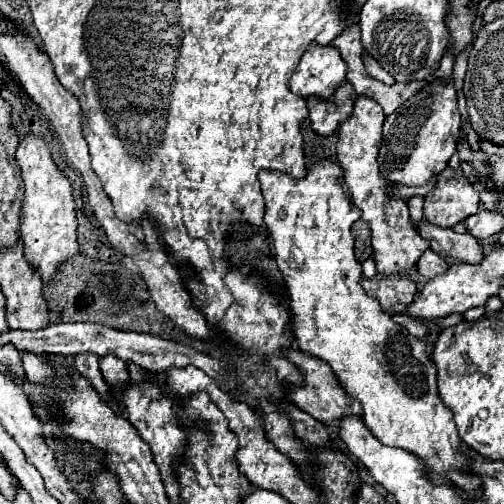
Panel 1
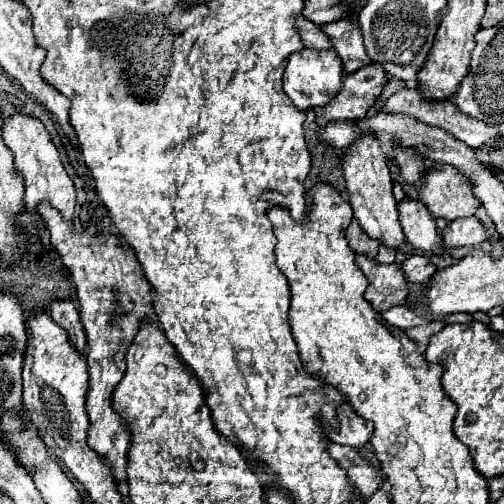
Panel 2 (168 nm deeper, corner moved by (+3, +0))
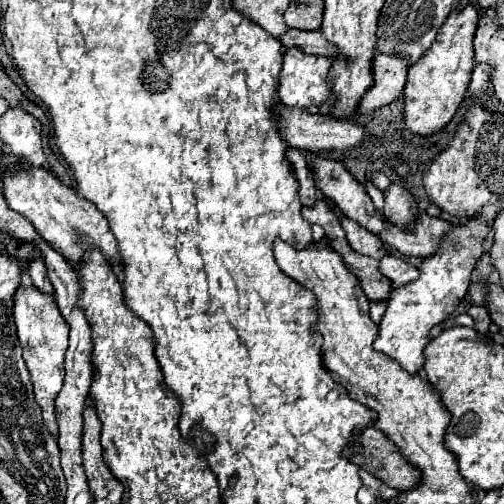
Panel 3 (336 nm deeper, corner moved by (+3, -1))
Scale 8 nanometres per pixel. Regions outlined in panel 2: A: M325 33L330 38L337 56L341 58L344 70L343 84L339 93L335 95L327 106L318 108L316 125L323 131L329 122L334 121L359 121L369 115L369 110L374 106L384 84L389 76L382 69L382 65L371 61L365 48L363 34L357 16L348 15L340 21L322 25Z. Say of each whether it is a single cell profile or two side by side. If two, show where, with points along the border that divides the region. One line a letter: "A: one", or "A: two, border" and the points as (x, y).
A: two, border (374, 62), (366, 64), (354, 72), (344, 74)

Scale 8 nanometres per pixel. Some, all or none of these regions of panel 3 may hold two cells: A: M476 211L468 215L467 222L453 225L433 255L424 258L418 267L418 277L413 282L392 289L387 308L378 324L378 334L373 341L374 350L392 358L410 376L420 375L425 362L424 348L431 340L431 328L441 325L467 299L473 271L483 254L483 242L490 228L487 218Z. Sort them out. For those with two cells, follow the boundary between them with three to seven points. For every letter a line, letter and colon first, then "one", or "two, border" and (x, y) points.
A: one

